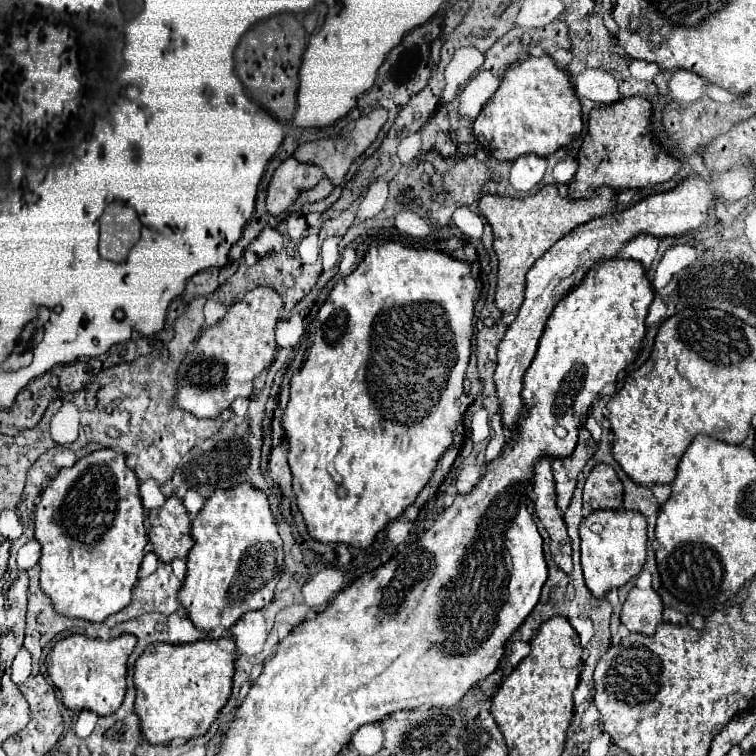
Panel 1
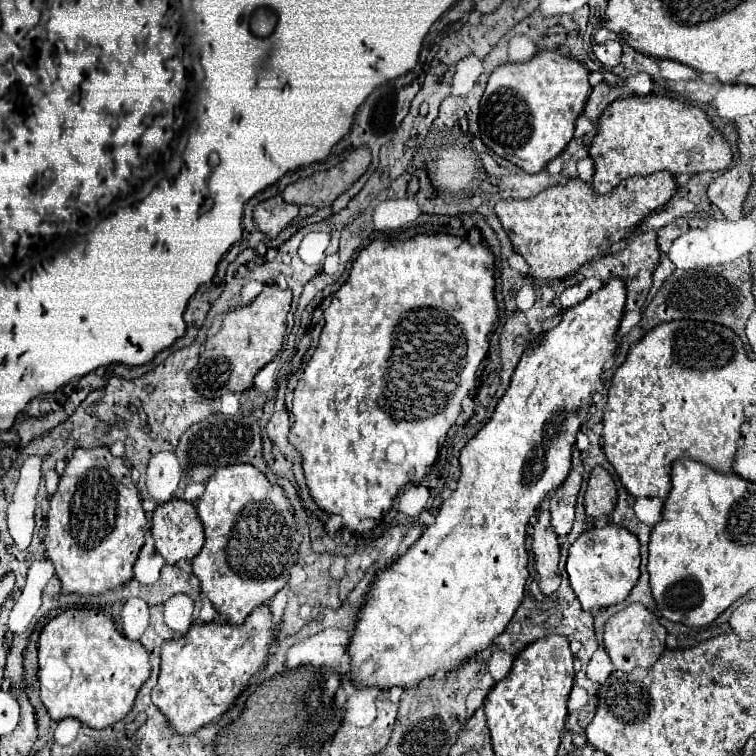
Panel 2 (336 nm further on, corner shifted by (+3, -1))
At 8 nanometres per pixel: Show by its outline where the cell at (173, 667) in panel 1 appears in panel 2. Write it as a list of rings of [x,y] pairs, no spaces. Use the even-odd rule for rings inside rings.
[[[267,604],[255,608],[241,626],[193,624],[183,638],[163,644],[159,682],[151,692],[153,704],[159,706],[171,728],[179,734],[195,734],[201,726],[217,722],[247,688],[251,676],[267,662],[275,632]]]

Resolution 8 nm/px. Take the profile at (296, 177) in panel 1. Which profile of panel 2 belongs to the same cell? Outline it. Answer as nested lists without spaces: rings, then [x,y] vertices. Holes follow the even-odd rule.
[[[281,196],[259,202],[253,210],[253,222],[257,230],[275,238],[295,216],[299,214],[299,206],[283,202]]]

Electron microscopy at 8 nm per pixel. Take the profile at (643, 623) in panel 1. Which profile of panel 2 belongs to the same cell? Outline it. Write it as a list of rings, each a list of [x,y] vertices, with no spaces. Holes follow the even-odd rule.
[[[629,604],[615,616],[611,616],[605,624],[603,644],[613,662],[613,666],[621,672],[633,672],[635,668],[647,668],[659,660],[661,652],[665,650],[665,628],[659,624],[657,616],[649,612],[643,604]]]

